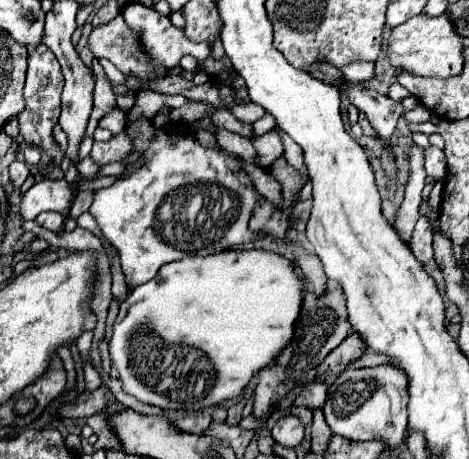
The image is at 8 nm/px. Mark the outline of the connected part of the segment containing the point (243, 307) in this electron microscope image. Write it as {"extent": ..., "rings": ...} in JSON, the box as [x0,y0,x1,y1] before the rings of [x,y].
{"extent":[109,249,301,411],"rings":[[[259,249],[223,251],[209,257],[185,257],[161,267],[157,277],[129,293],[123,305],[127,307],[127,313],[121,321],[117,319],[113,327],[109,353],[119,371],[119,379],[123,381],[123,389],[139,401],[165,411],[185,407],[185,403],[173,403],[169,395],[157,395],[153,387],[145,387],[145,383],[133,375],[133,343],[137,343],[137,339],[161,339],[165,347],[193,347],[193,351],[201,351],[201,355],[209,359],[209,391],[205,391],[205,399],[201,399],[193,411],[237,397],[255,373],[273,363],[277,351],[289,343],[289,335],[293,335],[293,319],[297,319],[297,303],[301,303],[301,287],[301,279],[293,271],[289,259]]]}

